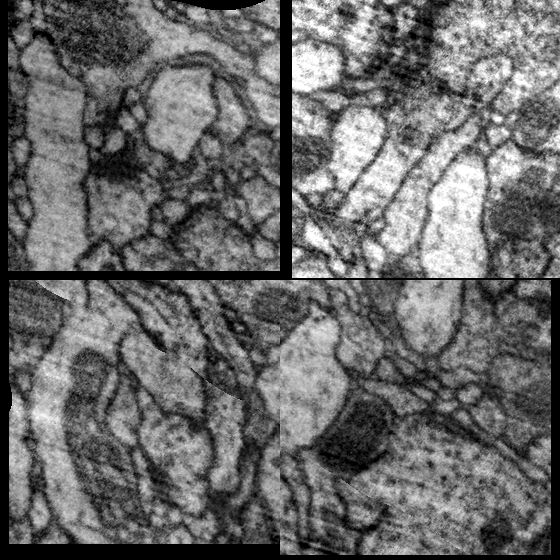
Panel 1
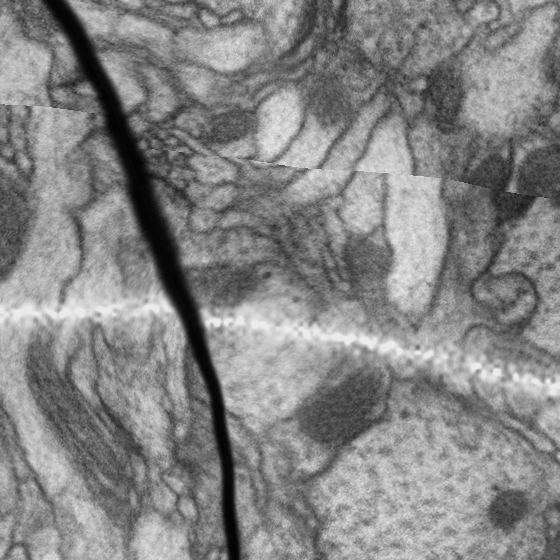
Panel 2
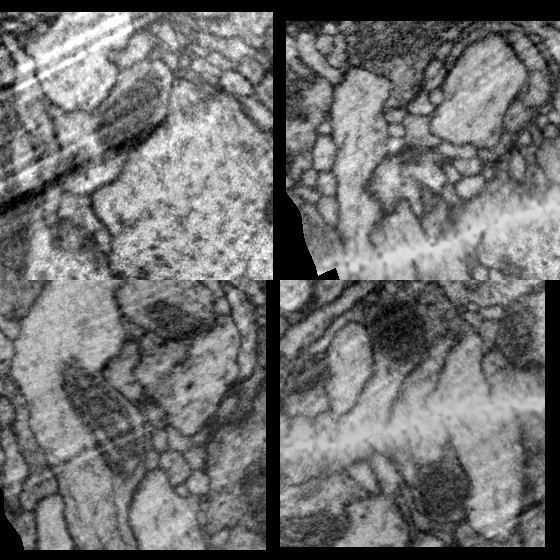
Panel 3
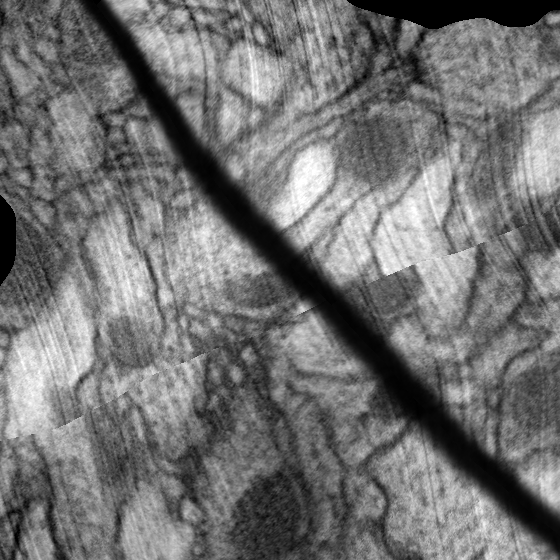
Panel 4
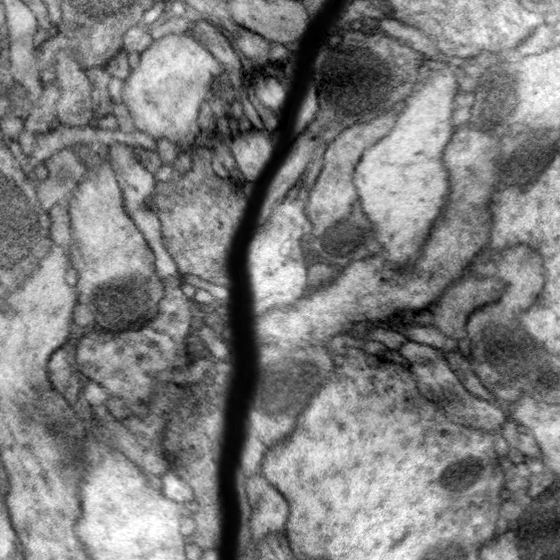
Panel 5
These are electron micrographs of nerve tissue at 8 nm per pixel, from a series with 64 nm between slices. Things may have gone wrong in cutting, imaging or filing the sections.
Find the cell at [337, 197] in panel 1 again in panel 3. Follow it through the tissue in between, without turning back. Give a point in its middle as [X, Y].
[325, 425]

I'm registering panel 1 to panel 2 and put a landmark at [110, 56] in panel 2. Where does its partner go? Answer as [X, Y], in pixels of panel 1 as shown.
[186, 76]

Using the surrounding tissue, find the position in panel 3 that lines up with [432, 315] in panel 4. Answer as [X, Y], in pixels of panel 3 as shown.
[488, 515]

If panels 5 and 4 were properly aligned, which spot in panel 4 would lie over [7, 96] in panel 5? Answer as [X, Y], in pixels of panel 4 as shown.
[14, 150]

